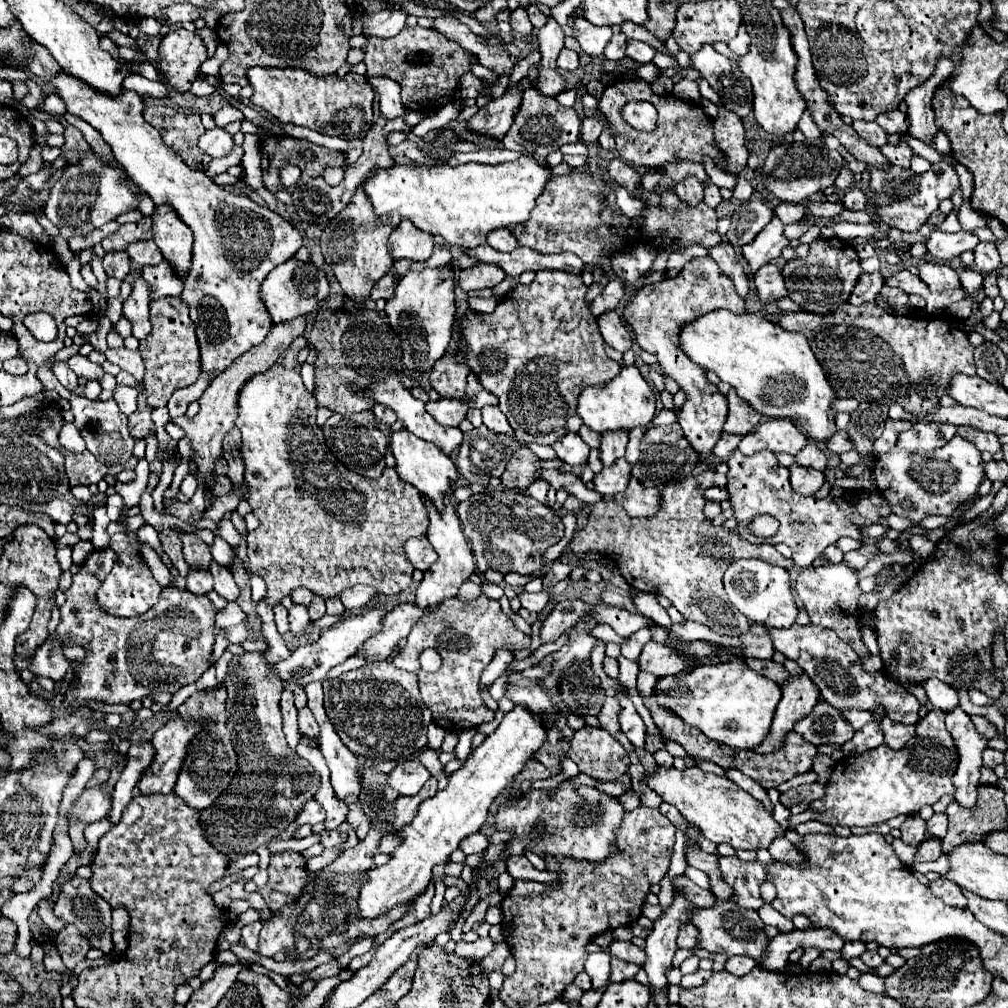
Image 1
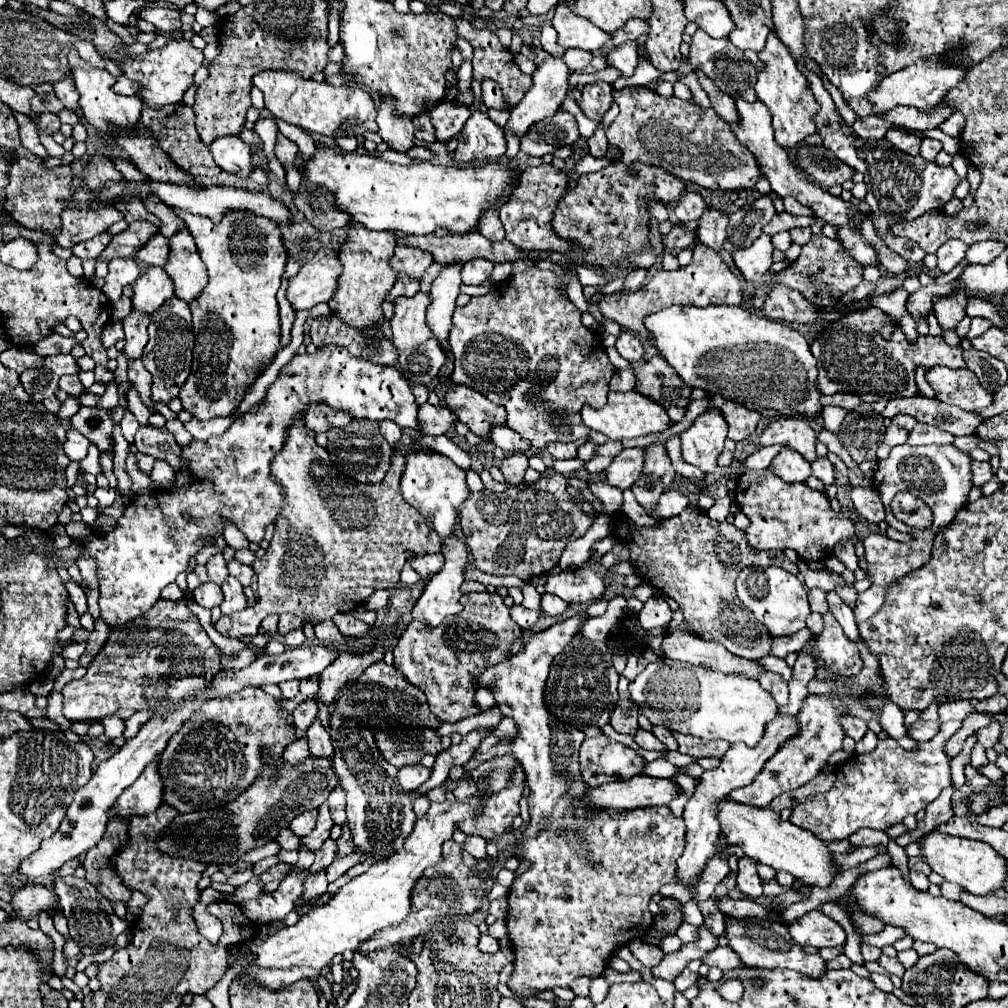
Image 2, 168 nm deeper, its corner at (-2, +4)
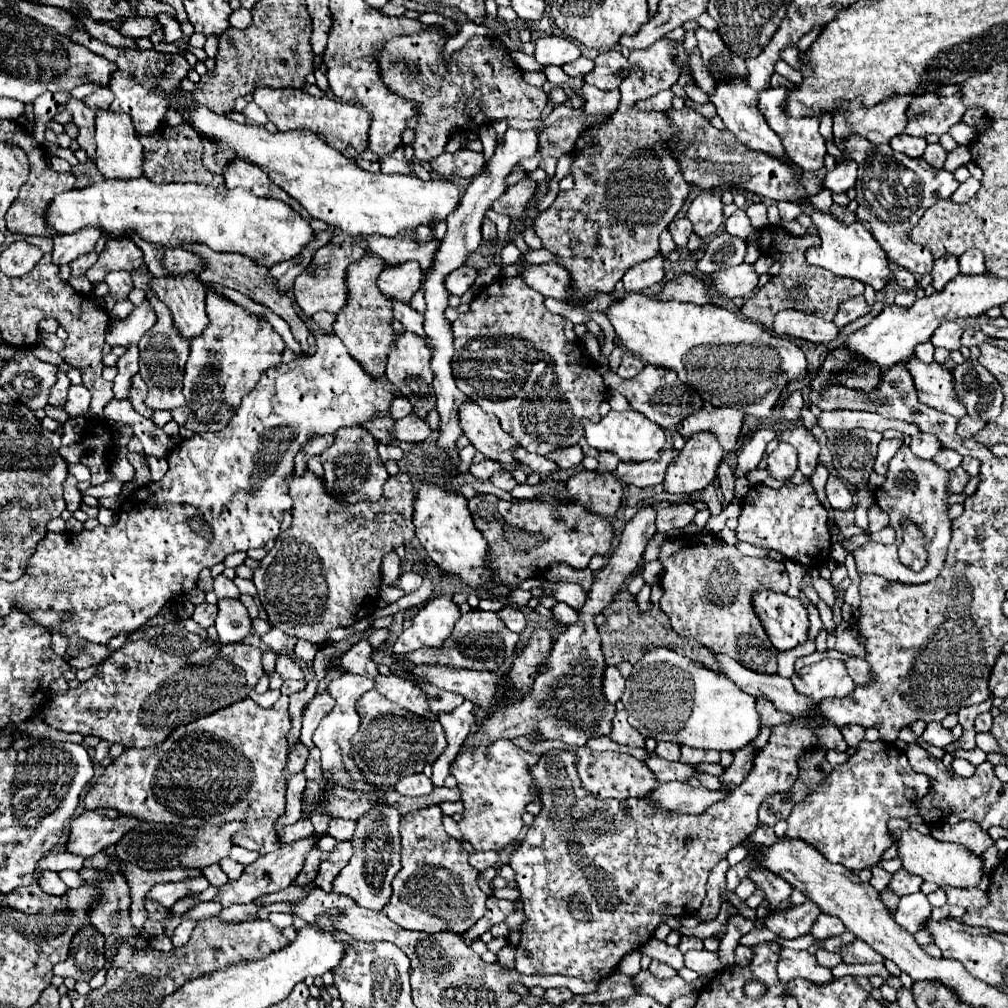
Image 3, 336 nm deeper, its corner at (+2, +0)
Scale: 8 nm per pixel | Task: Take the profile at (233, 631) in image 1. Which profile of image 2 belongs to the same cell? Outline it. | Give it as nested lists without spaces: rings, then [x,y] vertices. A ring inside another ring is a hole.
[[[295,417],[295,425],[289,429],[287,445],[281,453],[275,455],[271,463],[271,477],[285,491],[287,505],[275,521],[275,535],[267,553],[253,563],[253,571],[257,573],[257,595],[259,601],[255,607],[247,607],[243,613],[235,613],[233,617],[221,617],[215,629],[225,637],[245,637],[257,635],[259,623],[275,613],[293,613],[295,617],[317,625],[325,619],[331,619],[335,613],[355,611],[365,603],[365,599],[377,589],[391,589],[399,581],[401,567],[405,565],[405,551],[415,551],[415,555],[429,555],[441,551],[439,535],[423,521],[421,513],[415,513],[407,501],[403,501],[399,479],[405,471],[405,465],[391,465],[385,479],[379,485],[363,485],[359,481],[351,481],[351,477],[343,475],[329,459],[327,449],[319,447],[313,437],[307,437],[307,429],[303,429],[303,417]]]

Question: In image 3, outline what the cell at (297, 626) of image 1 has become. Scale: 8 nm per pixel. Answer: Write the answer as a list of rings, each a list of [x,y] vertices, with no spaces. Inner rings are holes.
[[[287,655],[287,657],[277,657],[277,665],[275,665],[277,673],[283,677],[283,679],[303,679],[303,671],[301,667],[297,665],[297,661]]]

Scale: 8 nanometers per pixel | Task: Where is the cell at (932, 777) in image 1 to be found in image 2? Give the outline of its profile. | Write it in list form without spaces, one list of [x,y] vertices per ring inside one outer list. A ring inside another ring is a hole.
[[[961,721],[943,723],[941,731],[931,741],[923,743],[923,747],[915,753],[901,749],[897,741],[887,737],[885,741],[879,741],[871,753],[851,755],[851,759],[837,769],[835,785],[827,793],[807,797],[805,803],[795,805],[789,821],[811,831],[825,843],[847,839],[861,827],[885,831],[901,823],[905,815],[925,809],[947,785],[951,785],[949,759],[943,751],[943,745],[959,731],[959,727]]]

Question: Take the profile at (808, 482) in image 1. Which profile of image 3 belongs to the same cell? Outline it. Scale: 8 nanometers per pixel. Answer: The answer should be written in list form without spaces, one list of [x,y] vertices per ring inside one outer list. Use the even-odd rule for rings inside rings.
[[[779,443],[779,447],[767,457],[767,471],[779,483],[785,483],[797,471],[797,451],[789,443]]]

